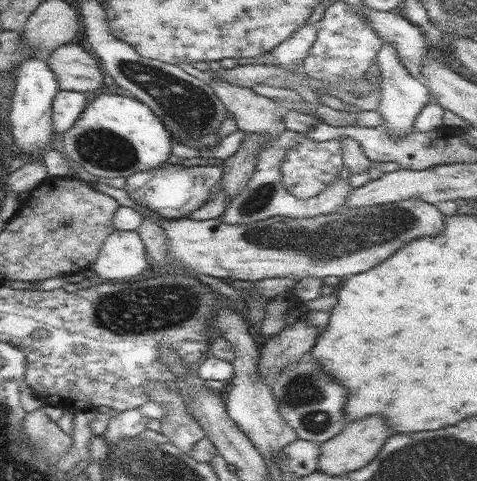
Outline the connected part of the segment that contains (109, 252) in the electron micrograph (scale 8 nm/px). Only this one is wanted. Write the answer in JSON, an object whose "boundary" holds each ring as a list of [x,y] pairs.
{"boundary":[[[114,230],[102,244],[94,271],[102,279],[136,277],[149,267],[144,242],[137,231]]]}

